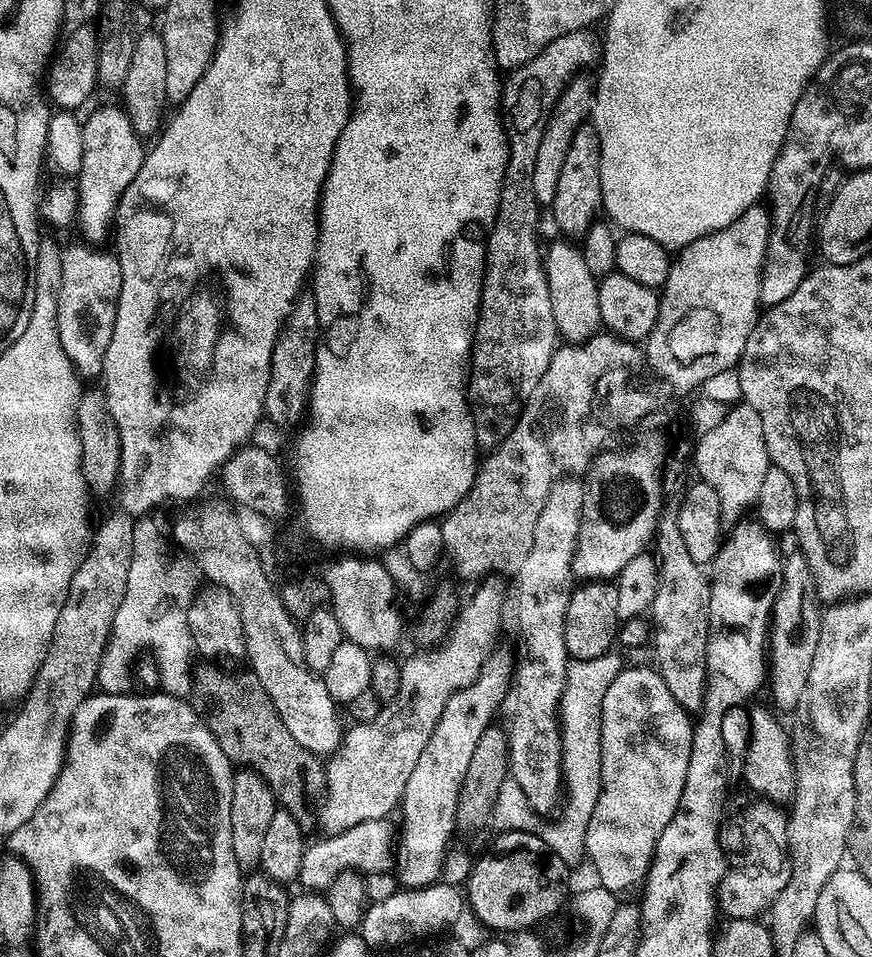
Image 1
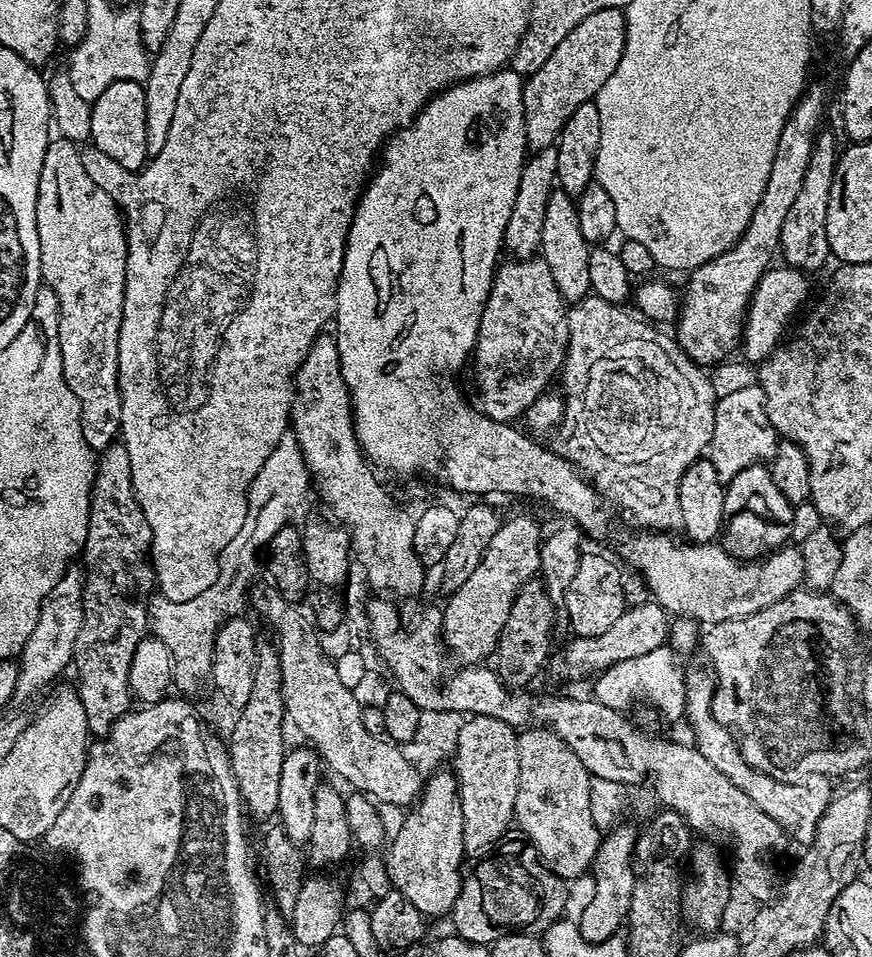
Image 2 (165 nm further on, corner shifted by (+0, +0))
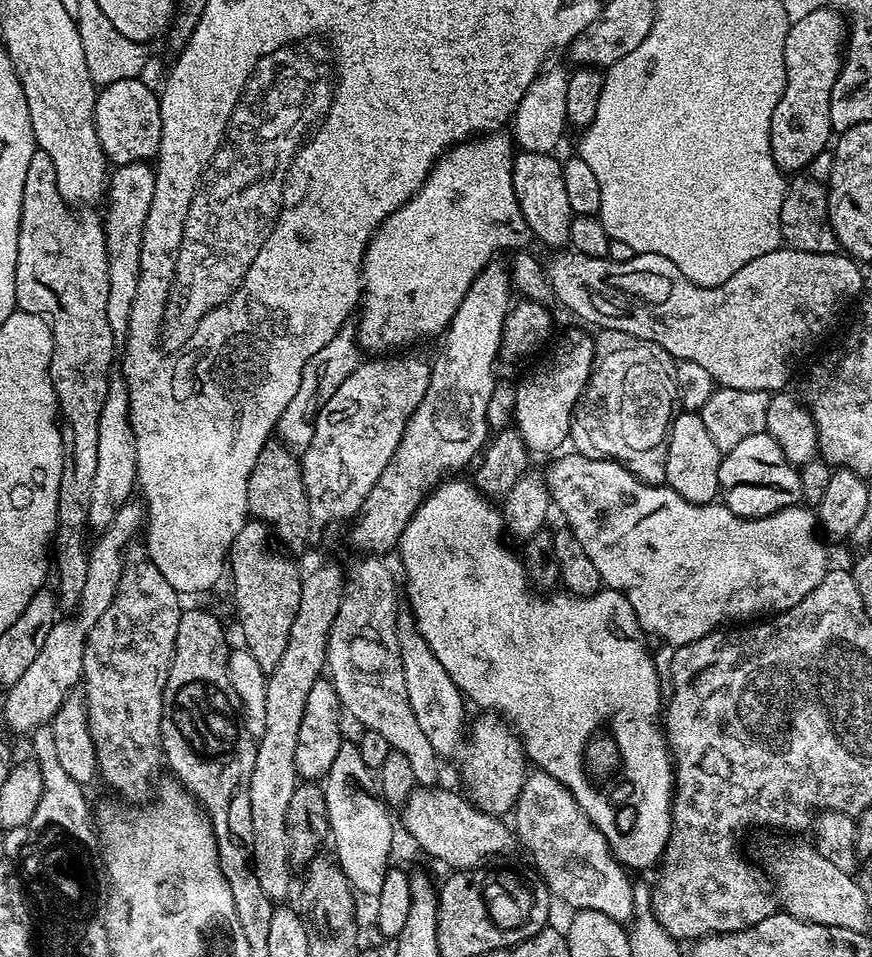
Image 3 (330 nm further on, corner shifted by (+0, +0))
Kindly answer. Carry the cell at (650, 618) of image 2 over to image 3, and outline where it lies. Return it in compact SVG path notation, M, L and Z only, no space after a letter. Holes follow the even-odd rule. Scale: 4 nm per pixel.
M484 712L470 724L462 750L462 776L469 790L469 799L481 811L504 816L515 807L518 794L528 776L528 760L523 744L515 731L493 713Z

